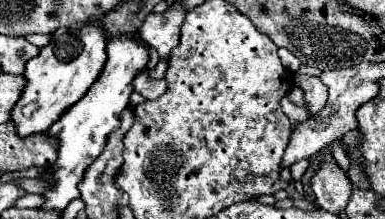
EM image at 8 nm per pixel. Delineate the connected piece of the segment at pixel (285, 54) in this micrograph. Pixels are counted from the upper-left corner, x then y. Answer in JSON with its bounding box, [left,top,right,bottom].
[279,49,301,73]

